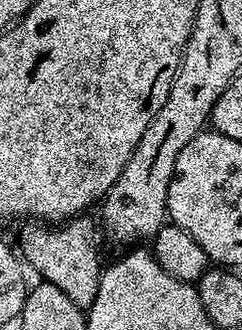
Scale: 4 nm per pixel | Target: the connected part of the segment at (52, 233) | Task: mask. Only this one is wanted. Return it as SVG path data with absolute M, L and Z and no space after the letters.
M82 214L74 216L72 220L54 224L49 222L25 222L20 225L20 228L22 227L20 255L26 261L29 259L33 263L34 270L41 275L38 277L44 283L59 286L59 290L63 290L63 294L67 294L67 298L71 298L71 302L75 302L75 306L79 306L83 310L88 310L95 302L95 294L99 294L99 278L103 267L103 259L101 260L100 256L101 244L97 241L99 224L96 219L93 221L91 217L92 215Z

